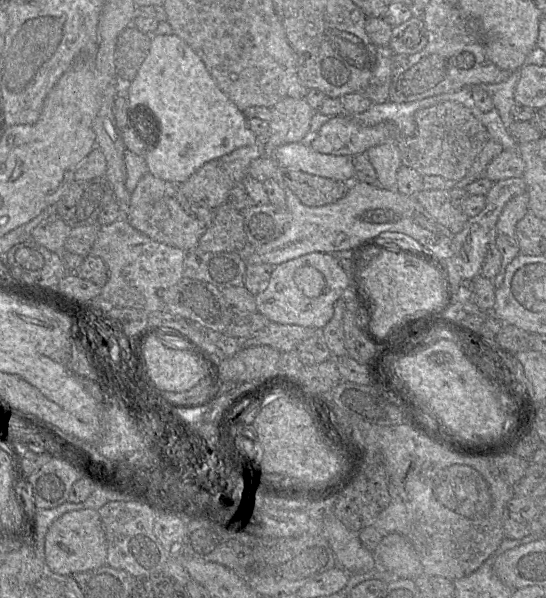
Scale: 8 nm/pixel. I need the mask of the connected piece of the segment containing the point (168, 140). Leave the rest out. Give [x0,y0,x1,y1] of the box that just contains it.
[124,33,257,183]

